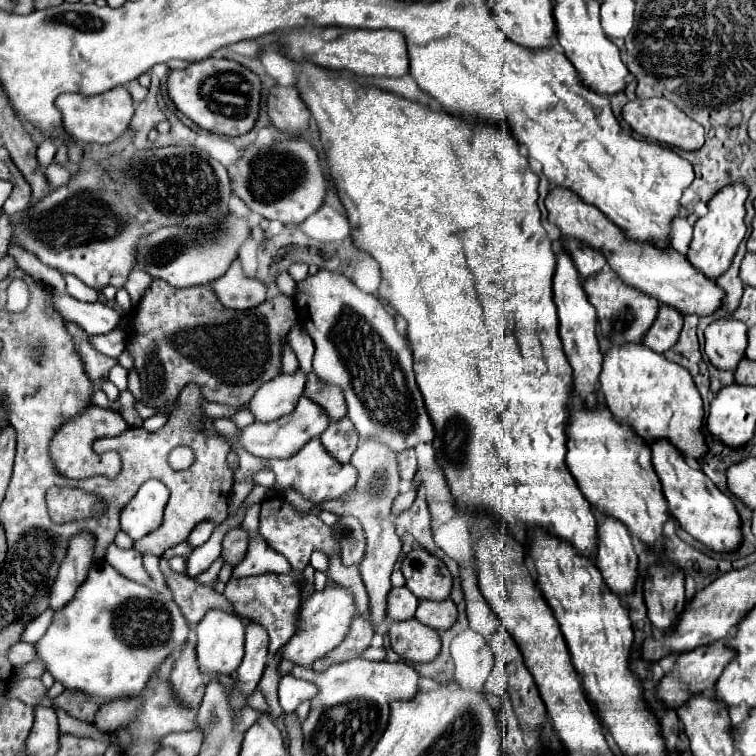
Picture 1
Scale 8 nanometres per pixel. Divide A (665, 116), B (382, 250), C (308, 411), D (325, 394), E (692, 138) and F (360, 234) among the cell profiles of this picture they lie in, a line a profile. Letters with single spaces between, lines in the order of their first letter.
A E
B F
C
D

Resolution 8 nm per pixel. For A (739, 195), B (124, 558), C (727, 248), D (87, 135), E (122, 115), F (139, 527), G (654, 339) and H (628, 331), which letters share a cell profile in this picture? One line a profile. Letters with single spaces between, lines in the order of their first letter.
A C
B
D E
F
G
H

